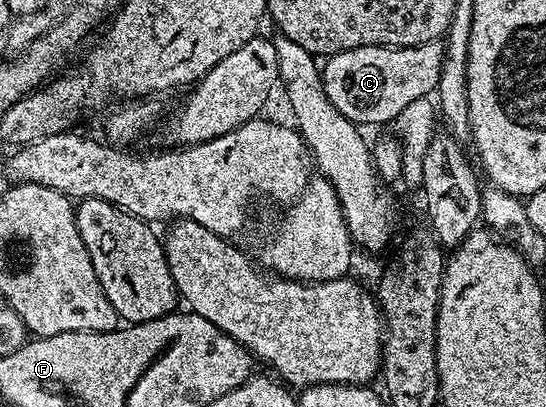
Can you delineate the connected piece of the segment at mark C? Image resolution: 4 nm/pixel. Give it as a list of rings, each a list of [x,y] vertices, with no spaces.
[[[442,40],[413,47],[370,45],[334,53],[322,62],[322,78],[326,95],[345,119],[359,127],[383,125],[422,97],[430,98],[438,90],[443,67]]]

